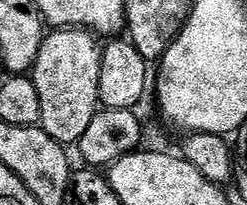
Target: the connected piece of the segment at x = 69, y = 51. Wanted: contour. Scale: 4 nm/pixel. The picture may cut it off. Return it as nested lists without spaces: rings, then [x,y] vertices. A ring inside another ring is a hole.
[[[55,29],[44,38],[37,53],[33,78],[41,96],[38,126],[49,133],[53,141],[64,145],[78,144],[81,133],[89,129],[89,121],[93,121],[101,109],[99,82],[102,56],[100,40],[86,29]]]

